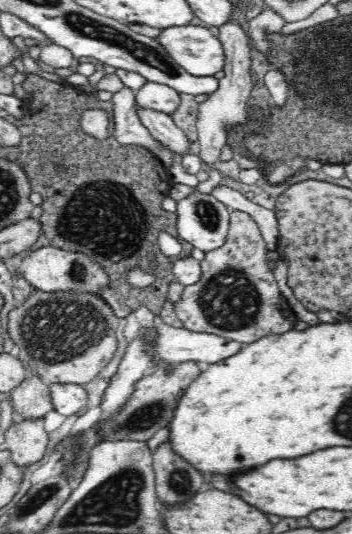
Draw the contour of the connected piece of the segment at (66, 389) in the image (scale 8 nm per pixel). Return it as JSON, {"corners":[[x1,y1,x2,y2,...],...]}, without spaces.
{"corners":[[48,383,48,389,54,404,54,410,65,417,79,412,87,406,87,391,81,384]]}

